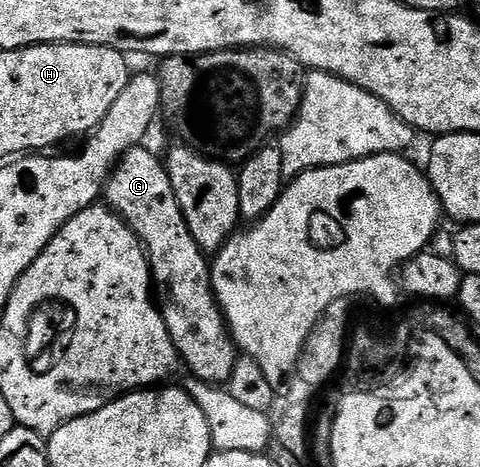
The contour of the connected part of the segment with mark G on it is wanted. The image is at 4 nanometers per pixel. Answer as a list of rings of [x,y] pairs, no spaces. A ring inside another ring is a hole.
[[[138,145],[121,156],[105,185],[104,202],[126,220],[135,234],[141,238],[141,245],[149,257],[149,270],[153,273],[155,291],[163,308],[169,336],[177,347],[178,356],[183,360],[184,366],[186,363],[193,370],[192,378],[202,379],[210,385],[228,384],[239,358],[239,347],[231,334],[227,316],[221,310],[217,295],[213,292],[210,260],[208,258],[205,260],[206,252],[197,244],[193,230],[189,228],[183,217],[183,209],[179,205],[164,162],[160,158],[156,159],[151,152],[144,151],[145,149],[144,146]]]

